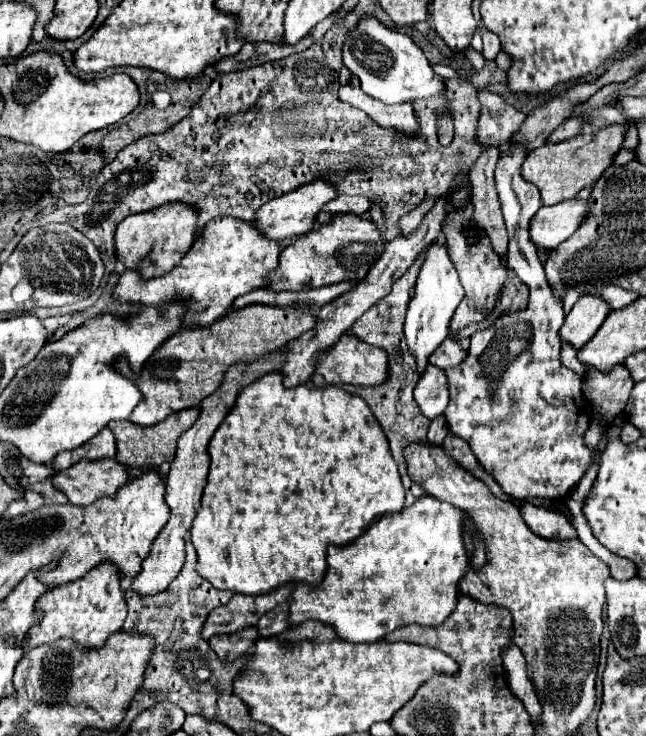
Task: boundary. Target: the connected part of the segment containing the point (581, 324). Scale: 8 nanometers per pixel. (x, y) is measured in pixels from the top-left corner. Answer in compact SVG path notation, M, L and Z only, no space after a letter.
M591 294L581 296L575 302L573 310L567 314L565 324L559 330L561 340L571 344L575 350L579 350L593 338L593 334L599 330L599 326L603 324L609 312L611 308L597 296Z

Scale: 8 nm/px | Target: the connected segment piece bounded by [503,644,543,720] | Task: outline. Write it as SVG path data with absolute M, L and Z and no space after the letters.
M511 644L505 652L503 652L503 666L505 666L505 674L507 674L507 684L509 688L515 692L515 696L523 702L525 710L529 712L529 716L533 720L541 720L541 704L537 700L535 688L527 676L525 670L525 658L521 656L521 650Z

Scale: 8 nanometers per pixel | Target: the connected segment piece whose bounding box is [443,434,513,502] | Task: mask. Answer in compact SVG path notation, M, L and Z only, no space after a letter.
M447 434L447 438L443 440L443 450L445 450L451 458L455 458L465 470L469 470L475 478L479 478L481 482L485 482L493 496L497 496L497 498L501 498L501 500L505 500L505 502L511 502L511 500L513 500L513 498L509 498L509 496L499 488L499 484L497 484L489 474L485 474L485 472L481 470L481 466L477 464L477 460L475 460L469 444L465 444L465 440L461 440L461 438L453 436L453 434Z

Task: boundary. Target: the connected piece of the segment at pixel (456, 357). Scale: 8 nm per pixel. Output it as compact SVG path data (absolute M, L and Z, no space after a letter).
M447 338L431 356L429 356L429 364L445 370L445 368L451 368L451 366L457 366L461 364L461 360L465 360L467 356L467 350L461 348L461 344L453 338Z

